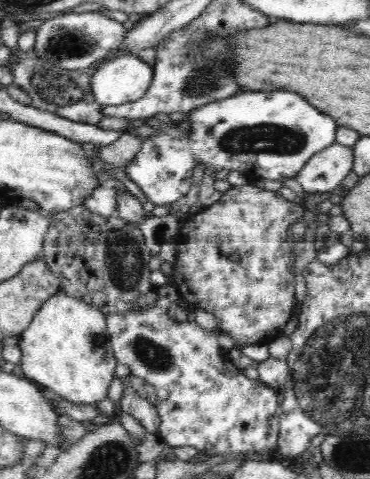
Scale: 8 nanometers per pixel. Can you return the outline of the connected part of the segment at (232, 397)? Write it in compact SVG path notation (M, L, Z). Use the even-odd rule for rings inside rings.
M170 284L159 286L157 297L155 302L152 303L152 306L145 307L143 312L133 310L123 314L105 315L109 340L117 362L123 364L123 366L128 366L132 375L146 380L151 386L155 387L156 394L158 395L156 408L160 418L157 435L169 444L169 446L192 446L207 456L216 454L243 454L243 452L265 454L265 452L269 452L271 448L275 448L278 444L279 436L279 416L277 416L277 408L280 408L281 400L277 400L277 392L275 392L274 387L267 386L266 383L261 382L259 378L257 380L249 380L249 378L245 376L244 370L239 369L239 366L236 366L235 362L231 361L228 350L223 349L223 346L219 346L217 336L212 334L211 330L203 330L203 326L199 326L199 322L195 322L193 315L183 316L180 322L175 322L175 318L168 317L169 307L172 303L180 299L176 287Z

